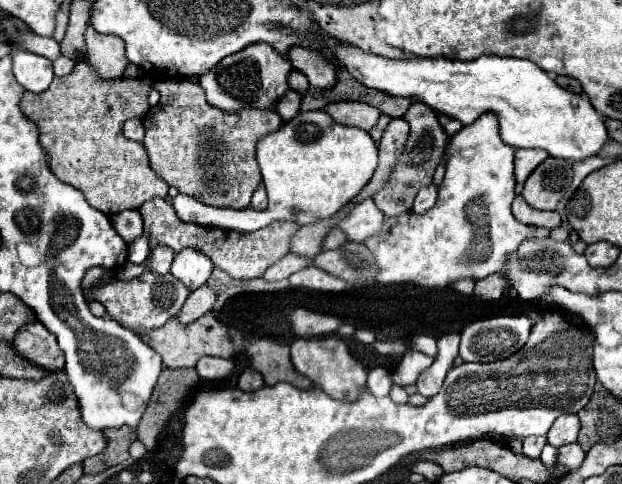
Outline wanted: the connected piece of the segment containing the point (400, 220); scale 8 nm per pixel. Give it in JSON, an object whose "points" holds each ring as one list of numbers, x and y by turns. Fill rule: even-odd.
{"points":[[481,115,477,123,471,123,469,127,463,127,459,133,455,133,447,145,447,171,443,183,439,185,437,203,423,215,409,211,399,217,385,217,381,231,365,239,365,245,373,253,379,269,373,283,413,283,427,289,443,289,459,279,485,279,487,275,501,273,509,255,515,253,523,241,547,239,549,229,523,225,511,213,511,203,515,197,513,153,515,149,501,141,497,119,493,119,493,115]]}

